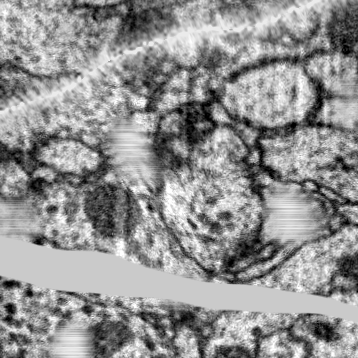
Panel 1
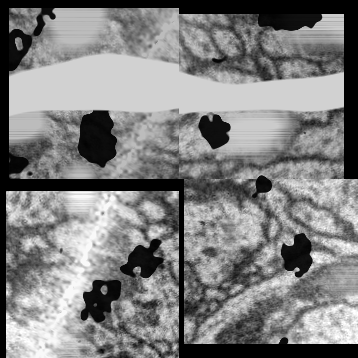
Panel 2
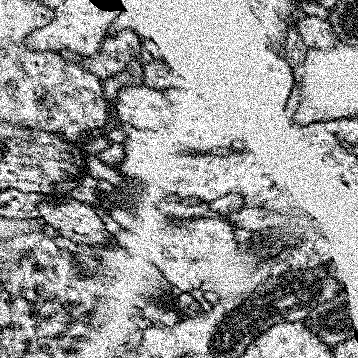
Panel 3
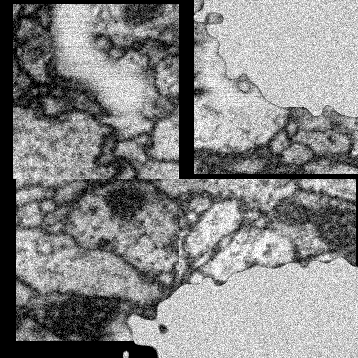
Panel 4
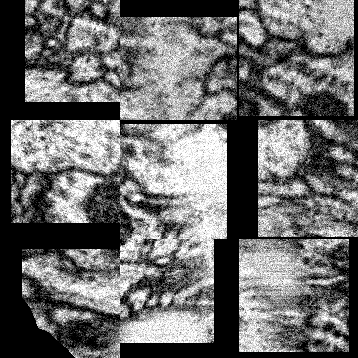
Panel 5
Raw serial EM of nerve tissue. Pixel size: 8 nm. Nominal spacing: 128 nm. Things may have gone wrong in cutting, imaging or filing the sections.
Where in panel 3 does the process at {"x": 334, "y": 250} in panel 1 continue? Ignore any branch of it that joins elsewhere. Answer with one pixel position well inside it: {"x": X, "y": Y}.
{"x": 212, "y": 342}

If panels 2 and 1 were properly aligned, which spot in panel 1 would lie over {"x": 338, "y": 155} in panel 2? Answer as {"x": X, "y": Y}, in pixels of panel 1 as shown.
{"x": 351, "y": 127}

